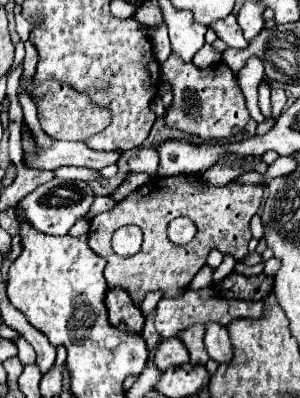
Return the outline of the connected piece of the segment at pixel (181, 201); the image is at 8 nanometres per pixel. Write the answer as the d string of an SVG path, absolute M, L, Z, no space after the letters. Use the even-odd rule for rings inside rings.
M202 175L154 177L124 201L116 203L114 209L96 215L90 221L88 245L96 255L106 259L104 277L108 287L124 287L134 301L142 299L150 291L178 297L190 285L192 277L206 265L206 257L212 249L218 249L222 255L232 255L236 261L248 255L248 241L252 239L250 219L258 213L262 193L262 185L244 185L236 181L214 187L208 185ZM176 217L188 217L198 227L196 237L186 247L176 247L168 241L166 229ZM122 225L136 225L144 235L142 251L130 259L118 257L110 247L114 231Z

